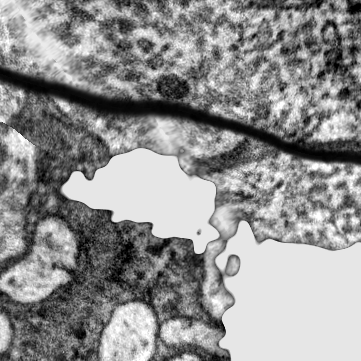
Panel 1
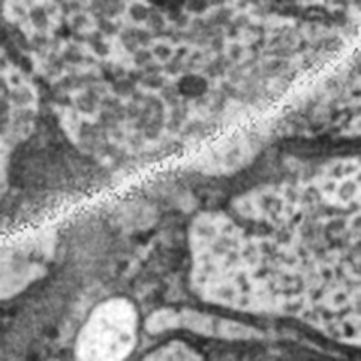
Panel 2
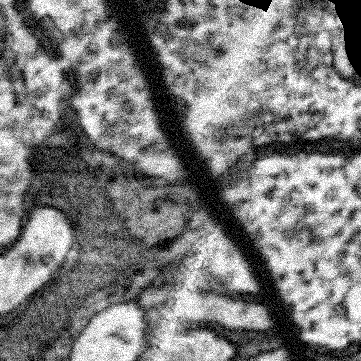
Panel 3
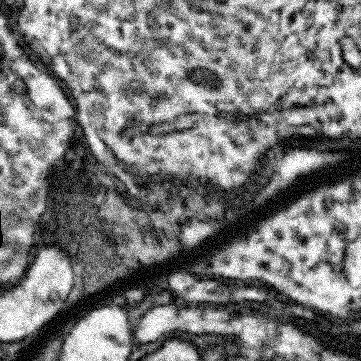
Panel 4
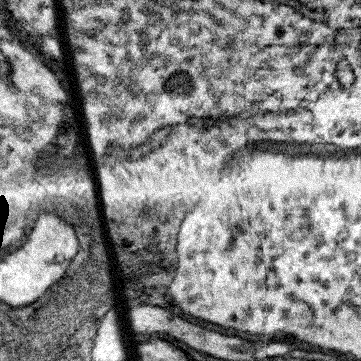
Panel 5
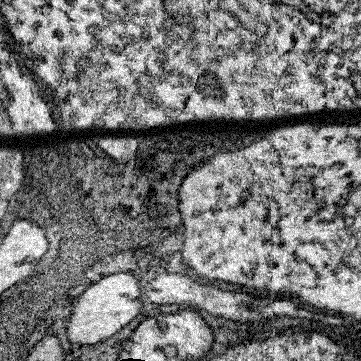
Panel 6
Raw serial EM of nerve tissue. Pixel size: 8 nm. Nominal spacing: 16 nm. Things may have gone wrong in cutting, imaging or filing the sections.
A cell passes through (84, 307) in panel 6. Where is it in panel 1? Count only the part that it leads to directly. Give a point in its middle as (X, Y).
(132, 338)

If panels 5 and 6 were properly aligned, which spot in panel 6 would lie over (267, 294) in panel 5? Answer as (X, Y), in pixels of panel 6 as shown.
(273, 251)

